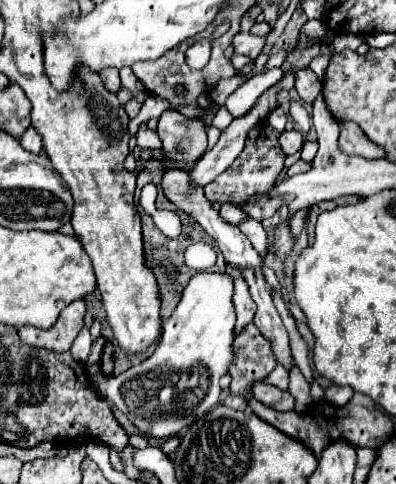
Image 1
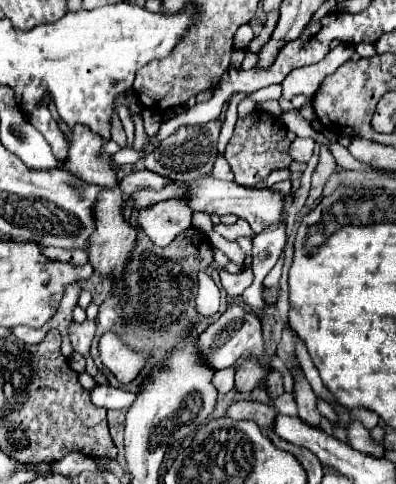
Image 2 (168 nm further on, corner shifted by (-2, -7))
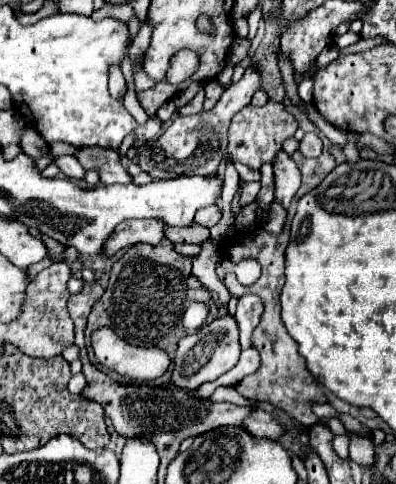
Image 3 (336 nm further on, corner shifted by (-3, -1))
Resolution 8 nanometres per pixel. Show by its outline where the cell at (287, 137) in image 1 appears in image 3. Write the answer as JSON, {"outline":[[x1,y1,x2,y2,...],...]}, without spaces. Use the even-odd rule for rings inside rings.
{"outline":[[307,133,303,137,303,141,299,143,299,151,305,155,305,157,319,157,321,151,323,151,323,141,315,135,315,133]]}

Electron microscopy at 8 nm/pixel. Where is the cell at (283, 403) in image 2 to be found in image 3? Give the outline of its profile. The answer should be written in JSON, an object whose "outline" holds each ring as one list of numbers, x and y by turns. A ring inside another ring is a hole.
{"outline":[[329,403,311,405,313,413,319,418,338,418,337,411]]}

